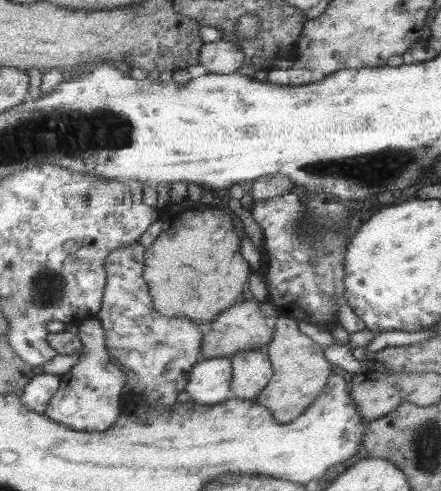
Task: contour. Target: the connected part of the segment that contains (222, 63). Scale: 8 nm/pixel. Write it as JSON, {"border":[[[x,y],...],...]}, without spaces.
{"border":[[[222,39],[209,44],[205,43],[199,60],[208,74],[228,75],[236,73],[244,65],[244,53],[240,45]]]}

